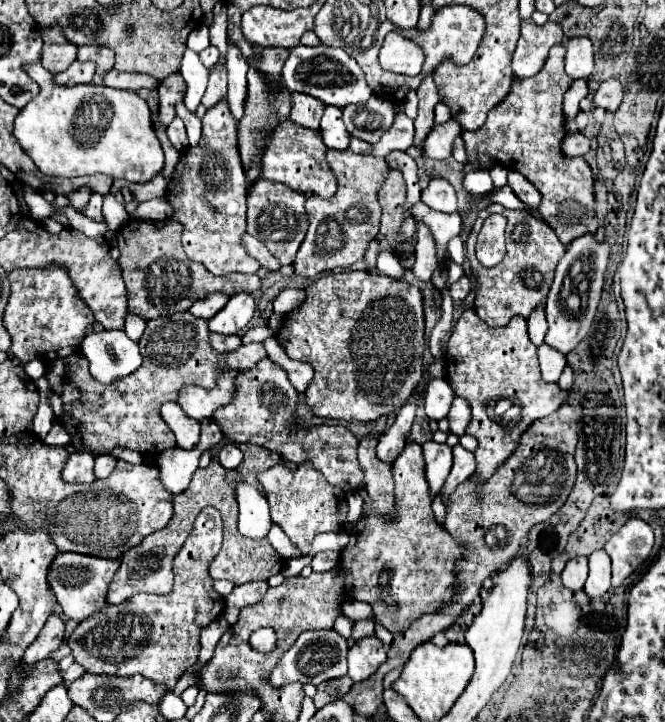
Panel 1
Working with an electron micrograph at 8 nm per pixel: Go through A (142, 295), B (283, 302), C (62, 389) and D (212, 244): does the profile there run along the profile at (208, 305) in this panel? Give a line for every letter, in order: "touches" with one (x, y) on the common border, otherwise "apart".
A: touches (208, 293)
B: apart
C: touches (197, 316)
D: apart

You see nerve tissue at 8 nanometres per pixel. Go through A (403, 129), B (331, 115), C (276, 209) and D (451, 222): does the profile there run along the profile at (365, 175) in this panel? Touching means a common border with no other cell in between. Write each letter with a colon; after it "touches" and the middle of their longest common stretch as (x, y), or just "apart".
A: touches (366, 154)
B: touches (337, 150)
C: touches (306, 231)
D: apart

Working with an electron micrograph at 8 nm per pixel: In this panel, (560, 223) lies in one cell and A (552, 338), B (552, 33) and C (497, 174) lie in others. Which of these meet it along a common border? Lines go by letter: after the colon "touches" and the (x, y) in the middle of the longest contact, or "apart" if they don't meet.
A: touches (577, 237)
B: touches (543, 64)
C: touches (503, 166)

